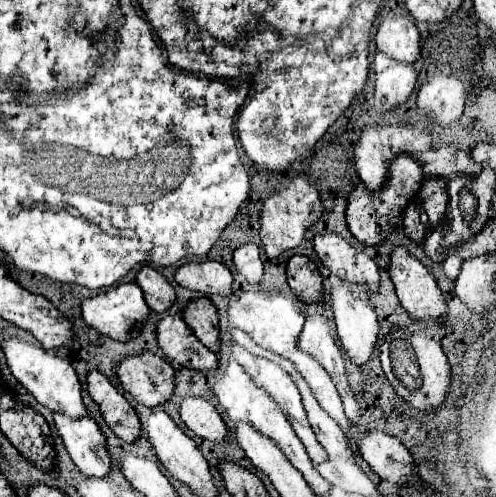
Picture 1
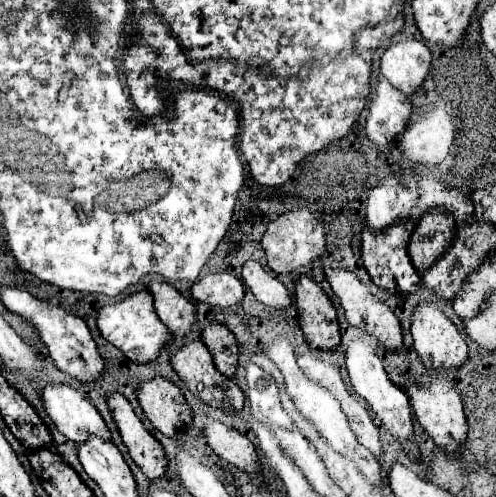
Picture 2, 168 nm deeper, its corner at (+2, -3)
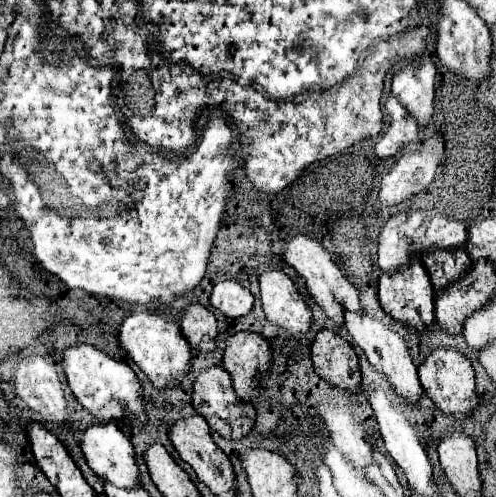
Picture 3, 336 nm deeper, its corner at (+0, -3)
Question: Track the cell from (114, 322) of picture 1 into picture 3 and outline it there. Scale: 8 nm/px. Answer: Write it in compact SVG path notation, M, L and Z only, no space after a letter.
M143 310L127 316L119 328L119 344L127 350L129 358L151 378L153 386L165 388L175 386L189 370L191 346L181 336L177 322L167 320L167 316L155 310Z

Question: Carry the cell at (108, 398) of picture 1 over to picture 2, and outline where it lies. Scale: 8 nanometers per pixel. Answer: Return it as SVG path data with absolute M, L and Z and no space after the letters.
M121 394L109 396L109 408L119 426L121 438L129 448L133 462L143 470L149 480L157 480L165 476L165 468L169 464L163 446L145 430L141 420L135 416L131 404Z

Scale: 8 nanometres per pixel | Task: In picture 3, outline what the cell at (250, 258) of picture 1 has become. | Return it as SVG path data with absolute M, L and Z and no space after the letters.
M269 270L259 276L263 312L269 322L291 334L303 334L311 326L311 312L297 292L293 280L281 270Z

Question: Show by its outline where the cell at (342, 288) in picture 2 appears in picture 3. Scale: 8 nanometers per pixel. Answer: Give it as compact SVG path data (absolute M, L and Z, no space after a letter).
M345 312L345 328L353 336L353 340L359 344L359 348L365 352L365 356L371 362L371 366L377 368L379 372L383 372L389 378L389 382L393 384L397 394L407 398L409 402L417 402L421 392L423 392L423 388L419 384L417 366L413 364L413 358L409 354L409 348L407 348L405 340L403 340L403 336L397 334L391 326L383 324L381 320L375 320L373 316L369 316L365 312L359 312L359 314Z

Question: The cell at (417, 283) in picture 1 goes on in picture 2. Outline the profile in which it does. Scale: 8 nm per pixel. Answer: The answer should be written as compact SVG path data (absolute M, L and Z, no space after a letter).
M419 304L413 314L411 324L413 346L427 370L457 370L467 362L467 344L463 336L457 332L453 322L435 306L435 304Z

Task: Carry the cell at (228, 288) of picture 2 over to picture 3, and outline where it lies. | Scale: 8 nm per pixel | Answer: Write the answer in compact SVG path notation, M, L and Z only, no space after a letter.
M221 280L213 286L209 302L213 308L223 312L229 318L245 316L253 308L251 292L241 286L237 280Z

